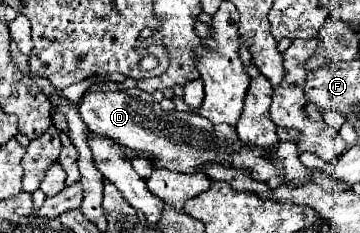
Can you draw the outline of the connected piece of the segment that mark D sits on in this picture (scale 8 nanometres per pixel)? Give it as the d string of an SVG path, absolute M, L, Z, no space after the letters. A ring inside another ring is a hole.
M93 77L87 91L79 101L79 113L83 123L93 135L103 135L119 141L125 147L139 149L155 159L155 167L173 169L179 173L195 173L195 169L207 161L223 165L235 165L253 171L251 175L267 185L277 187L279 183L295 183L307 179L307 167L299 161L295 143L279 143L271 151L255 151L255 147L243 147L235 135L235 127L213 125L195 113L163 111L161 105L145 91L137 89L137 97L129 95L117 81L105 77Z

